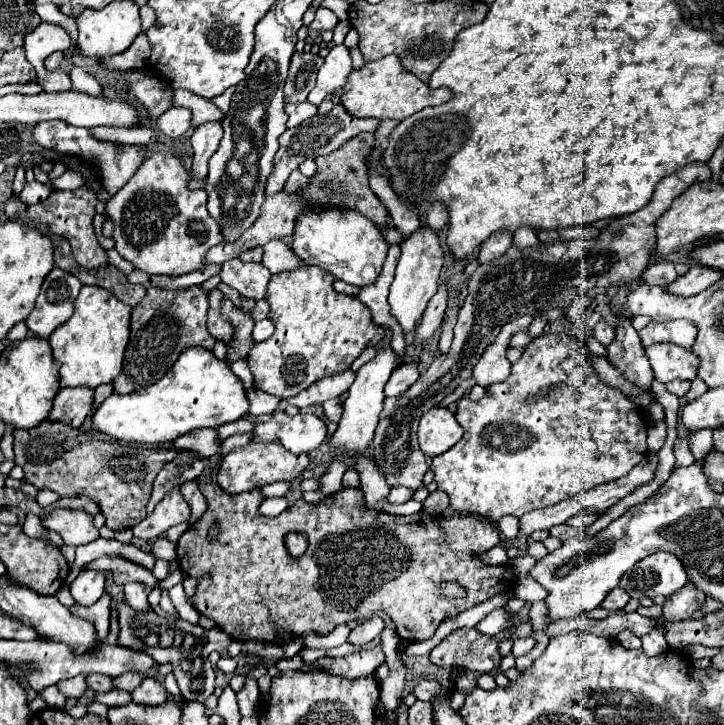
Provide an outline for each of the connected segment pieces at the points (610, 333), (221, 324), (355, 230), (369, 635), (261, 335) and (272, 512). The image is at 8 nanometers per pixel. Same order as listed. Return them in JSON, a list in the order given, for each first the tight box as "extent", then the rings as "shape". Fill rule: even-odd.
[{"extent":[593,321,615,347],"shape":[[[605,321],[597,323],[597,325],[595,325],[595,329],[593,329],[595,339],[607,347],[607,345],[613,341],[613,337],[615,337],[615,329],[613,329],[609,323],[605,323]],[[597,327],[599,327],[599,329],[597,329]],[[595,329],[597,329],[597,333],[595,333]]]},{"extent":[207,289,231,343],"shape":[[[213,289],[209,291],[209,313],[207,313],[207,327],[209,327],[209,333],[215,337],[215,339],[221,339],[225,343],[229,343],[229,337],[231,337],[231,325],[227,321],[221,319],[219,315],[219,301],[223,297],[223,293],[219,289]]]},{"extent":[293,209,389,287],"shape":[[[327,209],[309,211],[301,217],[301,221],[297,221],[293,251],[301,255],[307,265],[319,265],[345,283],[365,287],[375,283],[375,279],[379,277],[389,251],[389,243],[385,241],[377,225],[373,225],[367,217],[361,217],[361,213],[337,213],[337,209]]]},{"extent":[349,615,385,647],"shape":[[[373,615],[369,621],[363,621],[359,625],[353,627],[351,635],[349,635],[349,641],[357,647],[363,647],[367,645],[369,641],[373,641],[375,637],[379,637],[379,633],[383,631],[385,627],[385,621],[379,617],[379,615]]]},{"extent":[253,317,275,341],"shape":[[[265,317],[265,319],[261,319],[261,321],[257,321],[257,323],[255,323],[255,329],[253,329],[253,339],[255,339],[255,341],[265,341],[265,339],[269,339],[269,335],[271,335],[273,331],[275,331],[273,319]]]},{"extent":[259,497,287,517],"shape":[[[275,497],[275,499],[263,499],[261,505],[259,505],[259,513],[261,515],[269,515],[269,517],[275,517],[279,513],[283,513],[287,509],[287,499],[285,497]]]}]

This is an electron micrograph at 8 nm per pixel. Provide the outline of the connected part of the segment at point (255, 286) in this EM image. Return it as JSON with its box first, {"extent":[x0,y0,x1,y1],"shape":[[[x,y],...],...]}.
{"extent":[219,259,271,299],"shape":[[[233,259],[223,263],[223,271],[219,273],[219,277],[223,283],[237,289],[243,297],[261,299],[267,293],[271,273],[261,263],[243,263]]]}

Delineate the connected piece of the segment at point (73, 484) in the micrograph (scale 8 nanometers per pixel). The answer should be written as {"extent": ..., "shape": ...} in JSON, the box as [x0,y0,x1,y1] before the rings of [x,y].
{"extent":[15,421,175,531],"shape":[[[43,421],[31,429],[15,429],[15,463],[23,467],[25,481],[37,489],[51,489],[59,497],[87,495],[105,515],[105,525],[113,531],[127,529],[145,519],[145,505],[153,489],[153,481],[161,467],[175,459],[175,449],[145,447],[123,441],[89,439],[81,429],[61,423]]]}

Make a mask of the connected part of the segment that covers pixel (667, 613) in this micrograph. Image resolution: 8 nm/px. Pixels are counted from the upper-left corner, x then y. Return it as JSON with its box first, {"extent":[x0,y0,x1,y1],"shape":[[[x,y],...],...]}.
{"extent":[663,583,705,621],"shape":[[[689,583],[681,587],[677,593],[669,595],[663,605],[663,617],[667,621],[685,621],[691,619],[693,611],[701,609],[705,603],[705,595],[697,593],[697,589]]]}

